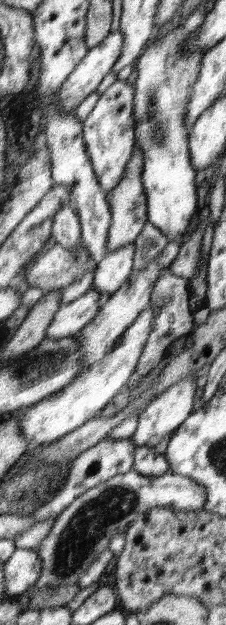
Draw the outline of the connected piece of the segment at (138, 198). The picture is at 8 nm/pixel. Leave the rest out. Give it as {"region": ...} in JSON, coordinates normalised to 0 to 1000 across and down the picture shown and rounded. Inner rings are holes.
{"region":[[[597,235],[588,248],[553,269],[549,283],[518,301],[478,307],[473,317],[491,325],[496,350],[478,373],[478,405],[518,398],[597,392],[637,360],[655,357],[655,317],[633,294],[633,274],[642,270],[637,240]]]}

